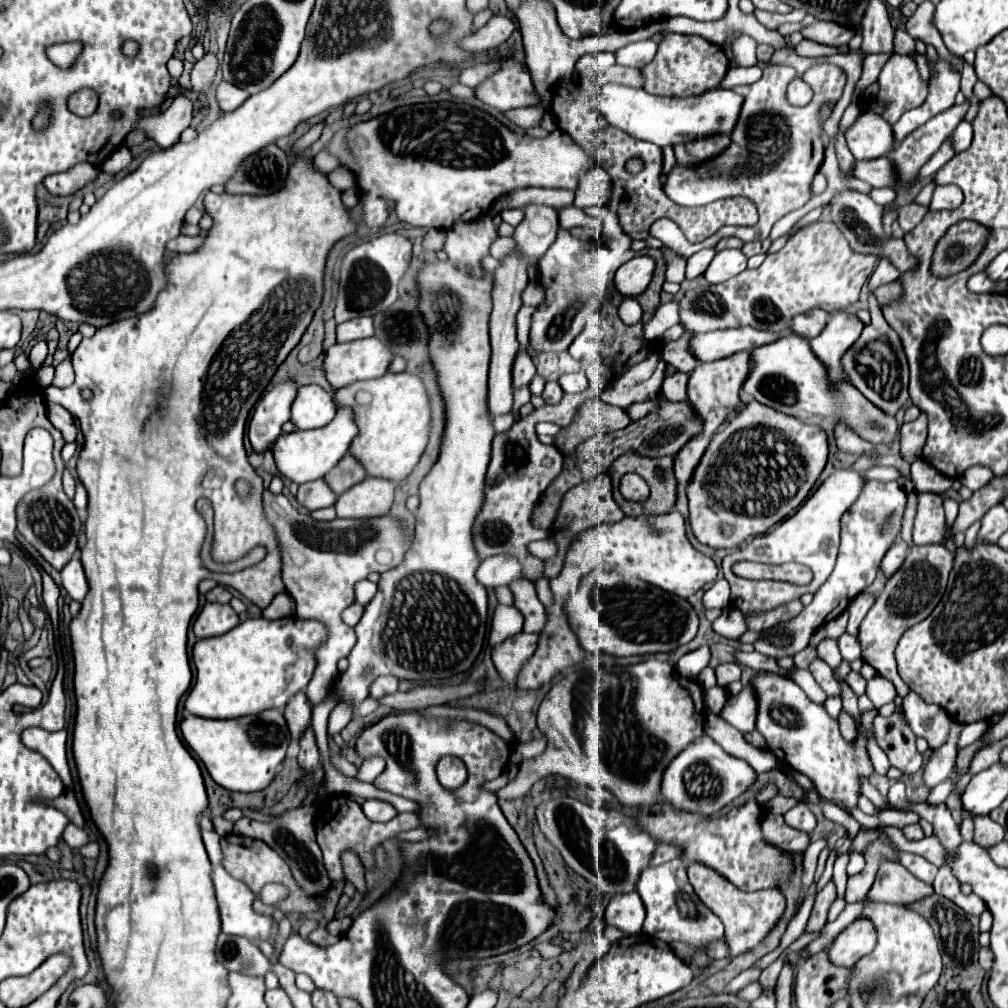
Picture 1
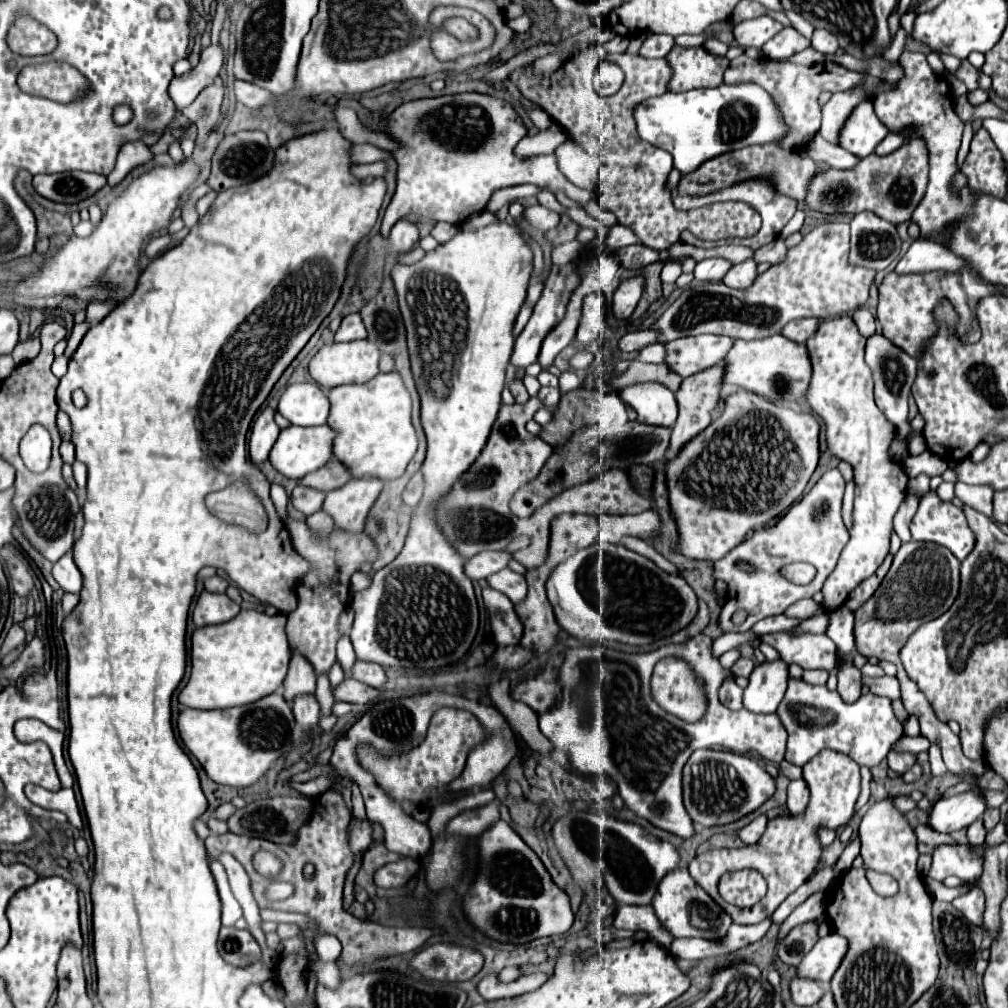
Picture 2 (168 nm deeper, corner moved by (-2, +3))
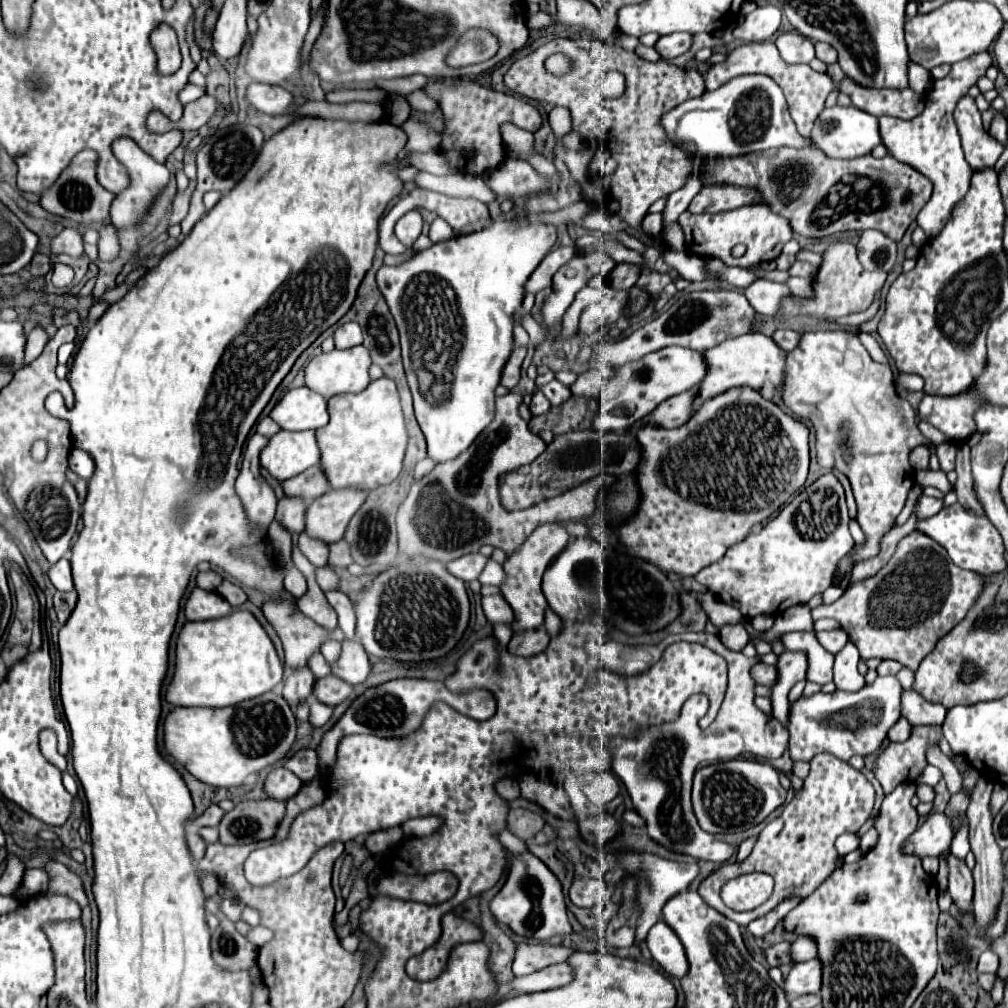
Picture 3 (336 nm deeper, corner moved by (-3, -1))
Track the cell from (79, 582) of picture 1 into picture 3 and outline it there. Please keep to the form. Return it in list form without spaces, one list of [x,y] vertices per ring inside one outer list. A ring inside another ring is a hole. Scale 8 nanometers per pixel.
[[[59,559],[59,563],[55,563],[49,571],[47,571],[51,583],[59,589],[59,591],[73,591],[73,579],[71,579],[71,565],[69,559]]]

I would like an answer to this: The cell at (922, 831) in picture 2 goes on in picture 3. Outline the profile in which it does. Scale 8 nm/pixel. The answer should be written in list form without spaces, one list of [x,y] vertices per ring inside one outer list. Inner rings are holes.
[[[949,855],[947,861],[949,861],[949,895],[963,915],[971,913],[973,875],[965,861],[959,861],[953,855]]]

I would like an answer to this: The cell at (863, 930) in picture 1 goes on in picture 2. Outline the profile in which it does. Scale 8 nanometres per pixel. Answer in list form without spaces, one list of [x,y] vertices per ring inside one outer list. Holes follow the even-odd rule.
[[[830,933],[816,943],[816,947],[806,955],[806,959],[802,959],[802,963],[798,965],[798,975],[830,983],[846,953],[848,953],[848,939]]]

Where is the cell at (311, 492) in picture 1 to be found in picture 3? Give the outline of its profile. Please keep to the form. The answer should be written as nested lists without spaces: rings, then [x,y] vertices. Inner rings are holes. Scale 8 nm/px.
[[[283,497],[277,503],[277,515],[275,521],[281,523],[289,533],[301,533],[303,531],[303,511],[307,503],[303,499],[291,499]]]

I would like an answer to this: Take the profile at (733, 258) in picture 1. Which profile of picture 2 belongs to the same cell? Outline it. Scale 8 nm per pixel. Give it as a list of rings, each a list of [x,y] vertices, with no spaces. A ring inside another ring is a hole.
[[[746,259],[742,263],[732,265],[724,275],[722,283],[734,289],[746,289],[750,287],[750,281],[754,281],[754,277],[756,277],[756,263],[754,259]]]

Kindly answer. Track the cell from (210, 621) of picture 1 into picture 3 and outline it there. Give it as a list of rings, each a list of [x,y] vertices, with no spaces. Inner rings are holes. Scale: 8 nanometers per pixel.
[[[195,587],[185,603],[185,617],[187,621],[205,621],[217,619],[231,613],[231,605],[217,593],[203,591]]]

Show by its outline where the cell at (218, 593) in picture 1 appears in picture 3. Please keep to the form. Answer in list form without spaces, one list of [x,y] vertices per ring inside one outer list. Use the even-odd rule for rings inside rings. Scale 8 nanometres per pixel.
[[[205,571],[205,573],[197,573],[197,587],[205,589],[205,591],[215,591],[221,583],[221,575],[215,571]]]

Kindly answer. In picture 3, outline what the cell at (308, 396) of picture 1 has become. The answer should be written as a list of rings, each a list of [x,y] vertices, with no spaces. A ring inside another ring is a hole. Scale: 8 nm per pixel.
[[[309,387],[289,389],[273,407],[269,417],[287,431],[305,431],[325,427],[329,421],[327,401]]]

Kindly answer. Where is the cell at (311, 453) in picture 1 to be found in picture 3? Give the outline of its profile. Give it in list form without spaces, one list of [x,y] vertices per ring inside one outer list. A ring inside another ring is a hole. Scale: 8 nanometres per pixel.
[[[279,431],[259,453],[259,463],[277,481],[291,479],[307,467],[319,465],[315,431]]]

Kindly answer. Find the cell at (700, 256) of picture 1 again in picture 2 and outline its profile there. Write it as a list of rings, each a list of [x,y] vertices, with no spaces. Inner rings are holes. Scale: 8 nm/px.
[[[712,257],[712,259],[702,259],[694,267],[694,277],[698,281],[720,281],[722,275],[730,269],[730,261]]]

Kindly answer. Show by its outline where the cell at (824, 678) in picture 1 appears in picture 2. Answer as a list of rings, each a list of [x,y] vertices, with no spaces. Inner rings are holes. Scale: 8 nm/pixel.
[[[806,669],[804,675],[802,675],[802,679],[804,679],[806,683],[812,683],[812,685],[826,685],[828,675],[830,675],[830,673],[828,673],[826,669]]]

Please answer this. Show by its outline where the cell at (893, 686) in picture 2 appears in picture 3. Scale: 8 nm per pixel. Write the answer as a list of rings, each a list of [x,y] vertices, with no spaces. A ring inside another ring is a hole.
[[[915,691],[903,693],[903,715],[913,725],[941,725],[947,709],[941,703],[929,703]]]

